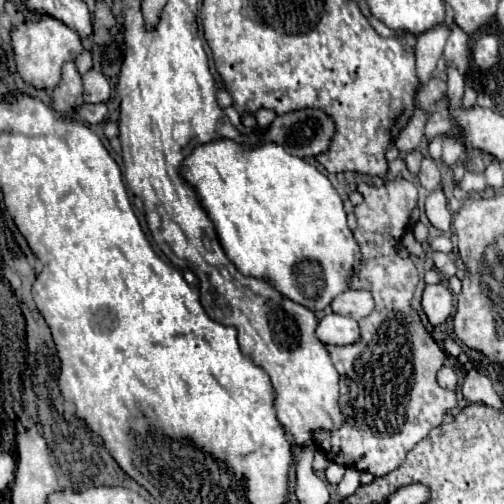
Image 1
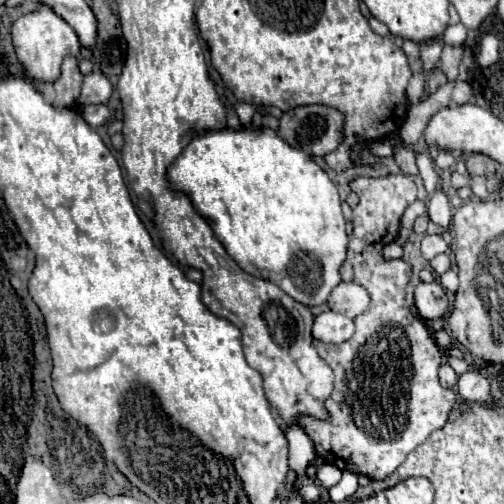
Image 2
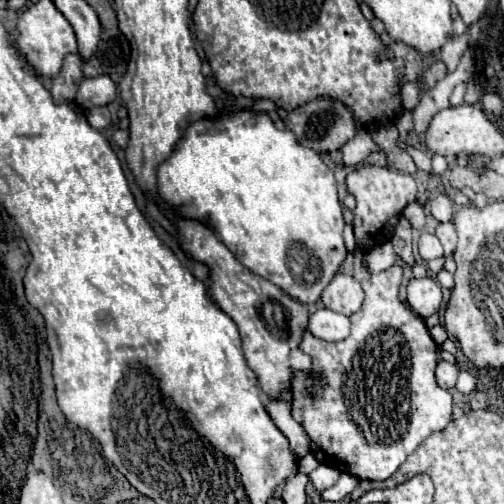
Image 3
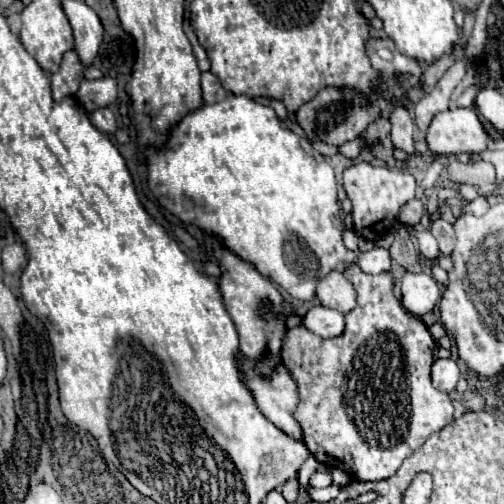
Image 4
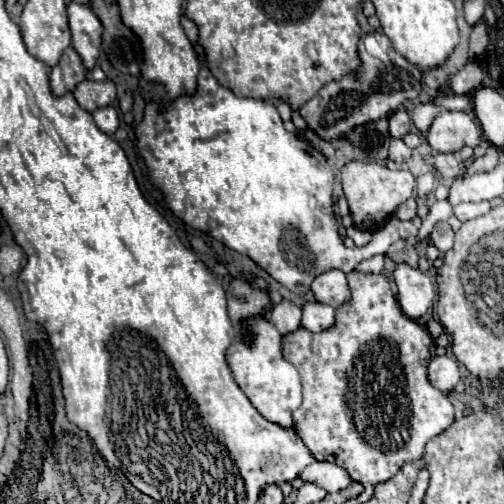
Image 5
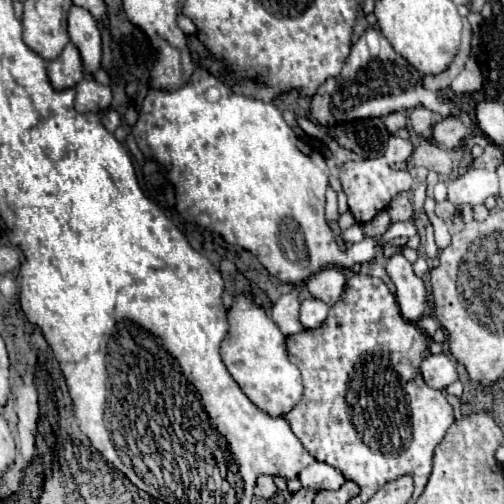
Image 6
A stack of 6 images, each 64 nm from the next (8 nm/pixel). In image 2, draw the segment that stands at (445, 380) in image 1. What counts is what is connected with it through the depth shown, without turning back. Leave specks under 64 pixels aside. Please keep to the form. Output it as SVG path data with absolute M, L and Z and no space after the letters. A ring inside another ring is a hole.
M442 364L442 366L440 366L438 376L440 376L440 384L442 384L444 388L454 388L454 386L456 386L458 374L456 374L448 364Z

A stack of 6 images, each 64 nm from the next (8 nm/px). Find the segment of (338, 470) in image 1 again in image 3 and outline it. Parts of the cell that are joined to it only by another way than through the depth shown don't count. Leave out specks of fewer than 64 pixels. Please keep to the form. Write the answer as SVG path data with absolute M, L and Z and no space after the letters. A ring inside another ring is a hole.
M320 464L308 478L310 478L310 482L314 484L316 490L326 490L326 488L330 488L330 486L336 484L338 476L340 476L340 472L336 468Z

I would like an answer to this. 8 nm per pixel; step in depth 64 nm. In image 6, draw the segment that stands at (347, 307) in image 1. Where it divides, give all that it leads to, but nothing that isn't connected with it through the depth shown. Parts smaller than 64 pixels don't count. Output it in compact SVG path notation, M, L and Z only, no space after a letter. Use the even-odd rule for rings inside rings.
M324 268L316 276L308 278L306 288L314 298L326 302L328 306L334 306L338 302L340 294L344 292L344 284L346 284L346 280L344 280L342 272L338 272L336 268Z

